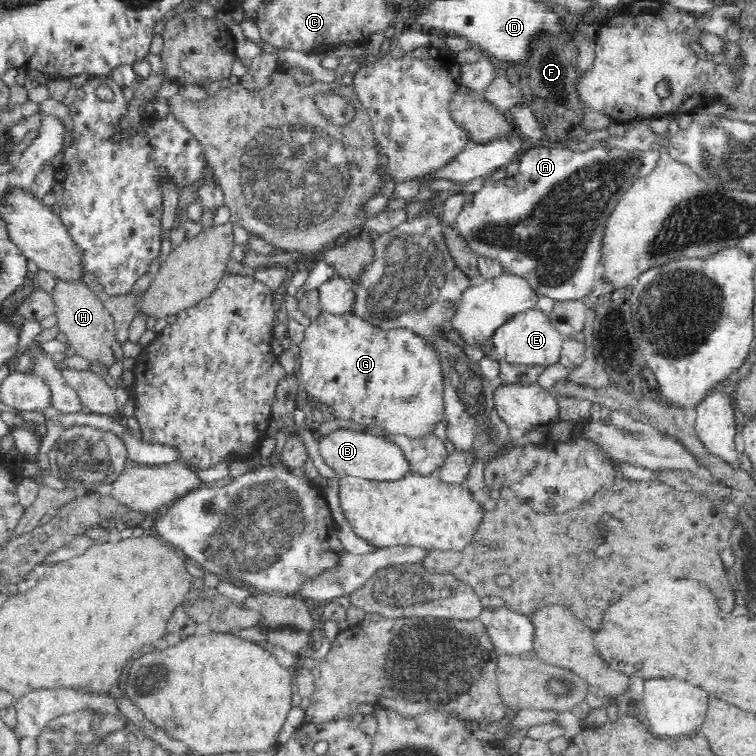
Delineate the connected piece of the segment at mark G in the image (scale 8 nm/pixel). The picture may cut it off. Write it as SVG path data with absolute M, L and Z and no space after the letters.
M322 310L320 316L311 321L310 326L305 330L304 340L298 345L300 350L300 380L302 385L312 400L316 400L320 404L326 404L328 408L332 408L332 414L336 418L352 420L354 422L363 424L364 426L382 426L383 432L406 434L410 437L423 437L429 435L434 431L434 426L442 419L444 419L444 404L443 404L443 378L441 373L441 366L437 359L436 351L432 350L432 346L428 345L422 337L417 337L409 329L403 327L403 324L396 324L394 328L387 328L382 330L377 326L369 324L363 318L358 318L351 313L332 314L328 311Z

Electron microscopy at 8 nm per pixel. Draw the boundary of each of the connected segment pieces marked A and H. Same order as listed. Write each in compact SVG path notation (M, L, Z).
M656 144L652 152L644 152L592 146L575 152L553 146L534 147L520 156L519 171L514 176L498 180L485 177L482 189L473 194L472 202L464 206L454 225L476 253L500 261L503 271L526 278L540 297L578 301L592 292L600 277L608 218L630 186L654 170L661 154L658 148Z
M56 279L53 296L58 317L57 326L67 337L67 342L74 350L75 354L83 356L88 362L98 362L106 368L111 368L113 364L118 364L113 356L114 337L114 317L112 313L104 307L100 297L92 292L88 285L82 280L72 279L71 281Z

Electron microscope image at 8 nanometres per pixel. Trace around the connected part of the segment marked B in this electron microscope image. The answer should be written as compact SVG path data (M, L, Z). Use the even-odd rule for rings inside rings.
M340 428L330 434L319 435L318 450L326 466L340 475L364 477L375 481L393 481L402 478L410 470L403 450L391 439L381 435L368 434L368 432Z

